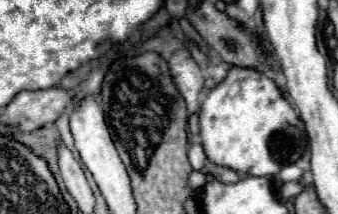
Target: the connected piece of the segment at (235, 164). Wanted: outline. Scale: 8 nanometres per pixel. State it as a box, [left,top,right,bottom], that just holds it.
[200,67,304,177]

